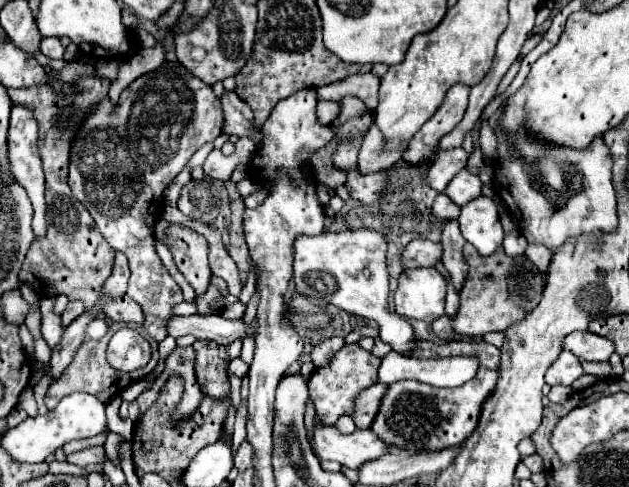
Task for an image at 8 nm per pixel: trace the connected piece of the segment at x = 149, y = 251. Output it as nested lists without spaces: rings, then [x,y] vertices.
[[[165,61],[157,71],[135,79],[121,93],[117,105],[113,105],[109,99],[103,99],[101,105],[93,111],[93,115],[87,117],[81,133],[77,133],[71,147],[69,187],[73,195],[87,207],[105,241],[115,251],[127,255],[131,267],[127,295],[141,305],[145,313],[145,329],[157,341],[167,337],[165,321],[171,317],[171,307],[183,301],[181,287],[167,273],[153,247],[153,225],[163,205],[163,191],[201,145],[215,141],[221,135],[221,125],[223,111],[213,89],[195,75],[191,75],[185,67],[181,67],[181,63]]]

